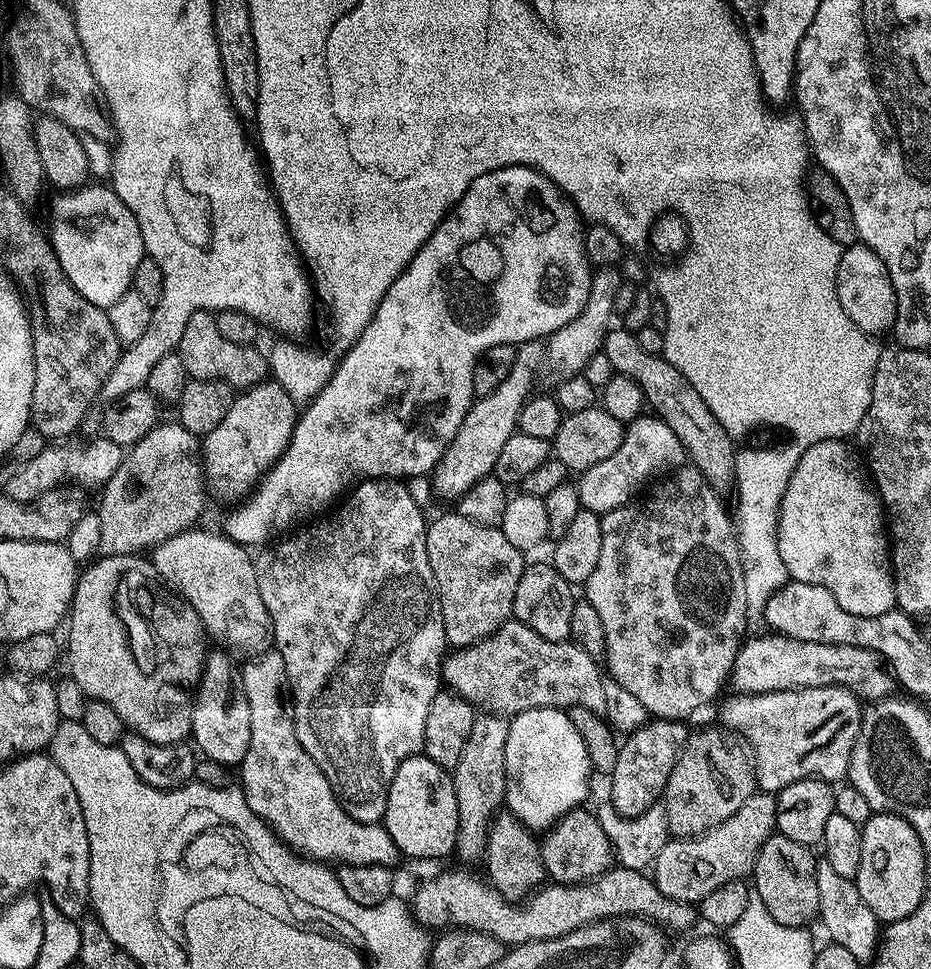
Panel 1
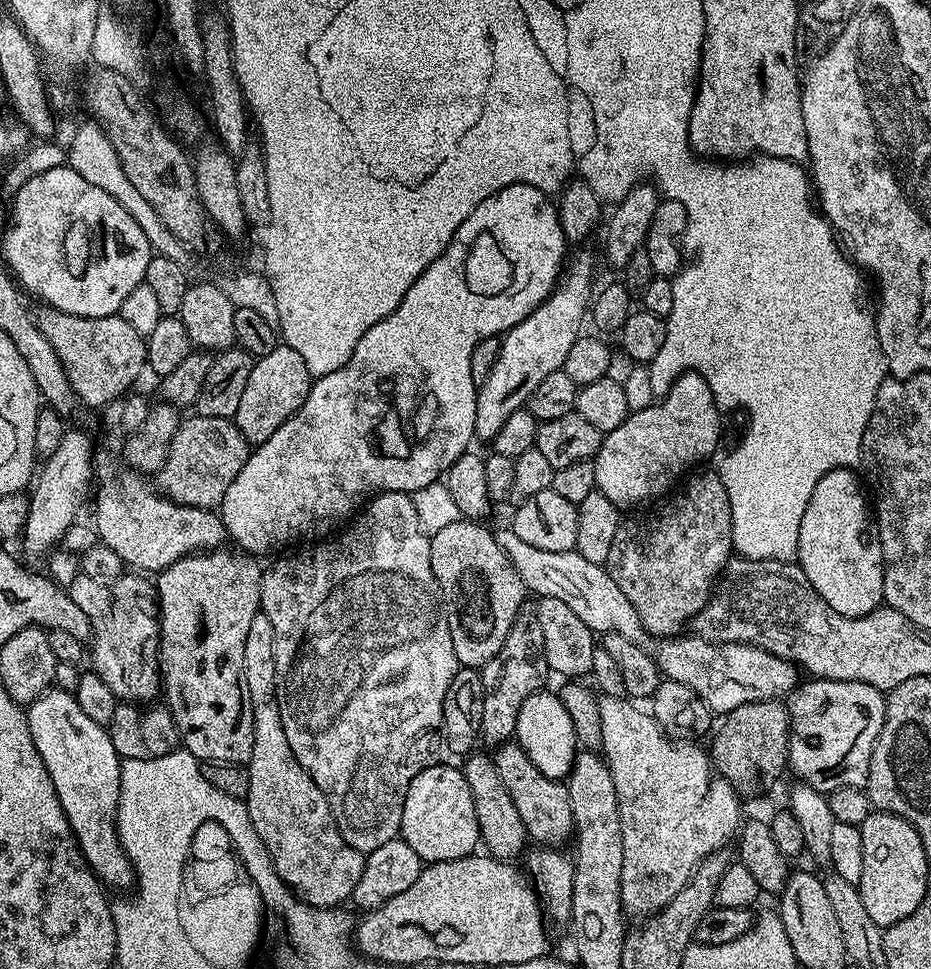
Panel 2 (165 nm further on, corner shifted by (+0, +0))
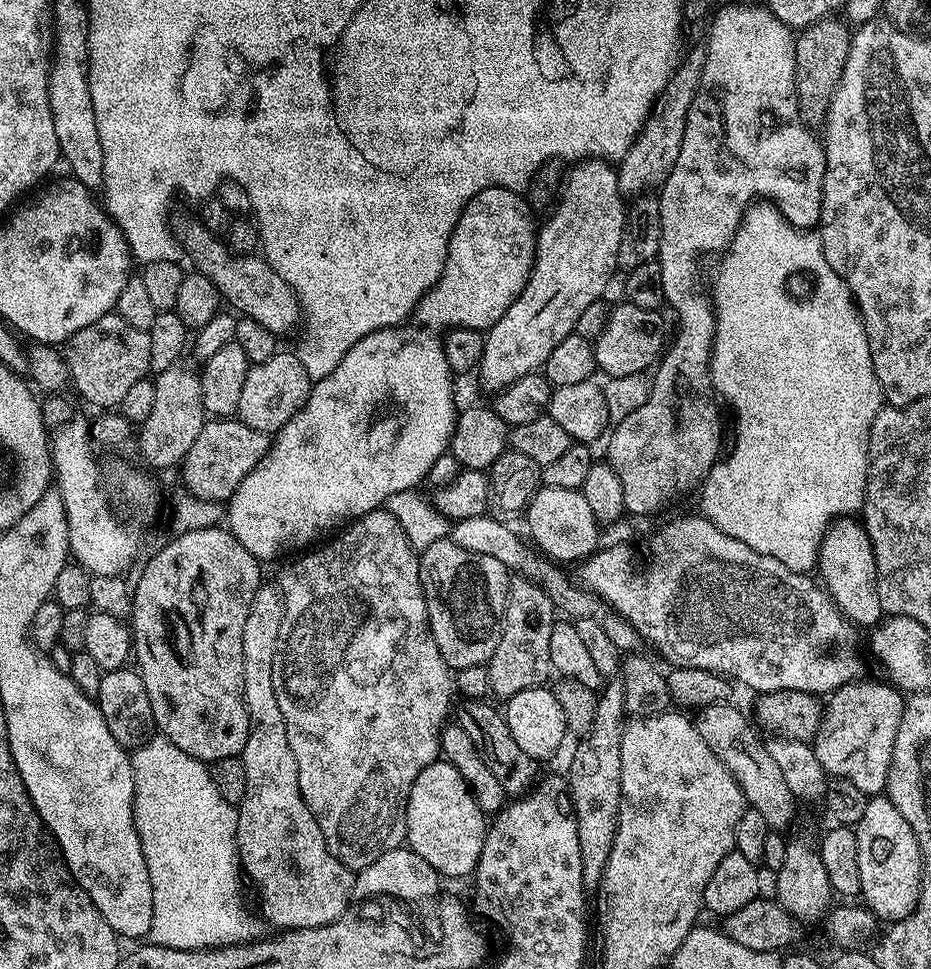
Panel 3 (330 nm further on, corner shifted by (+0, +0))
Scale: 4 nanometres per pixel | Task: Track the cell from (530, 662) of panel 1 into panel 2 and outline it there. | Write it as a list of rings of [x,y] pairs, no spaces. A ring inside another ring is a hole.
[[[598,695],[598,714],[602,714],[602,742],[600,748],[602,755],[608,762],[608,769],[614,778],[614,794],[618,794],[618,814],[622,822],[622,890],[620,891],[620,901],[625,913],[629,917],[640,916],[647,918],[664,908],[675,896],[688,885],[688,879],[692,877],[697,866],[714,852],[727,849],[728,843],[733,843],[738,829],[742,824],[740,816],[740,800],[735,788],[725,776],[714,774],[712,761],[709,753],[699,748],[696,742],[677,742],[672,737],[666,735],[660,728],[660,723],[653,718],[643,707],[637,706],[631,699],[624,696],[605,696]]]

